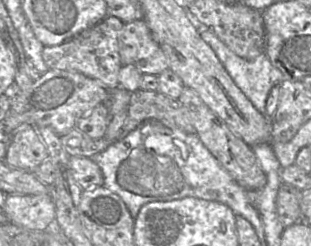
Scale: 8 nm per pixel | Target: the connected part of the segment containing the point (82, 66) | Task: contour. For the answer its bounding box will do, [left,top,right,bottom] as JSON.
[42,16,124,90]

